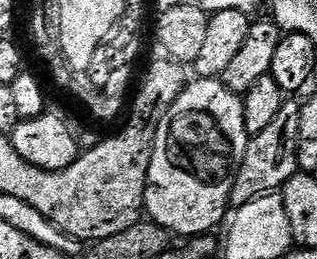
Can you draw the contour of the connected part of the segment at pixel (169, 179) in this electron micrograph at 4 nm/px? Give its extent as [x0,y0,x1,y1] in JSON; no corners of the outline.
[144,78,250,240]

